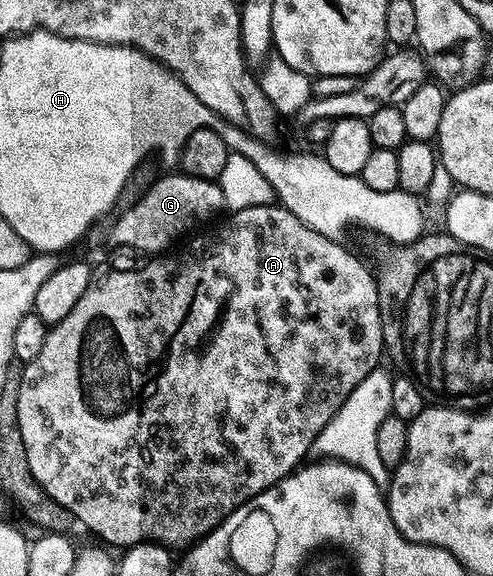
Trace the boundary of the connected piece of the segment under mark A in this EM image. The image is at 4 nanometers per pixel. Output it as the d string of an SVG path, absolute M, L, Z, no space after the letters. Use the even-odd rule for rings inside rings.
M281 204L235 210L229 216L231 217L229 222L222 222L215 230L210 230L207 234L192 239L190 246L184 247L179 254L170 252L165 256L154 256L146 260L143 266L136 267L135 270L114 270L111 274L104 275L99 282L98 279L91 281L90 287L84 292L84 296L80 296L79 302L72 308L72 312L68 312L68 316L64 316L64 320L53 323L47 329L46 339L39 354L36 355L36 360L27 362L22 367L16 412L18 413L20 436L24 440L24 448L28 456L28 468L32 468L32 476L36 476L40 488L44 488L44 492L48 492L48 496L52 496L52 500L56 500L56 504L68 508L68 512L72 512L75 523L79 527L87 526L98 537L95 539L101 540L107 547L129 548L141 542L152 541L167 548L175 548L174 546L186 548L209 534L232 511L243 506L249 498L255 498L260 492L274 486L281 478L287 478L299 466L303 465L305 458L302 457L313 451L316 436L320 436L320 432L326 427L328 420L332 420L332 416L336 416L336 412L340 412L340 404L344 404L344 400L348 400L348 396L352 396L352 388L356 388L356 384L360 384L360 380L364 380L364 376L368 376L368 372L379 369L381 362L378 361L384 358L378 284L372 270L370 274L369 268L352 251L345 250L341 246L343 244L341 241L308 228L308 224L304 224L299 218L292 216L292 212L288 212L286 207Z

